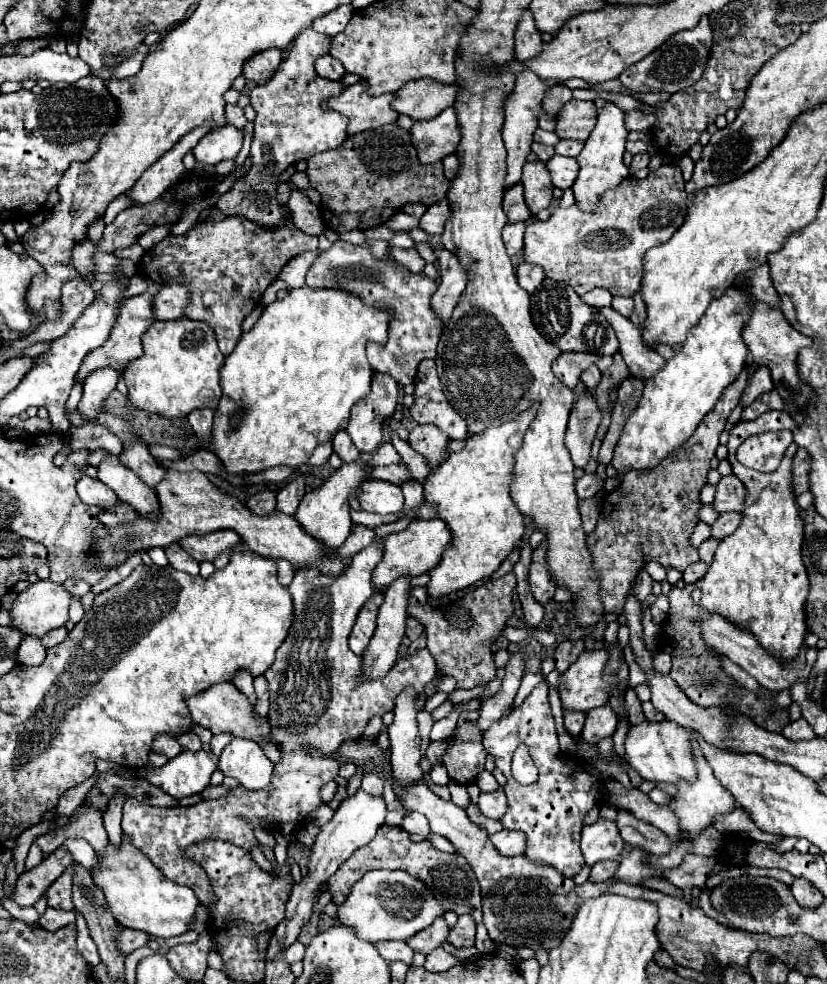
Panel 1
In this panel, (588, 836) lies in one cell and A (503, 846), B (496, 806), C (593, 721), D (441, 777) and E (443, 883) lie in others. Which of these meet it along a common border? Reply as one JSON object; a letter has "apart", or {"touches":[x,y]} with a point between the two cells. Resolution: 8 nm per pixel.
{"A":"apart","B":"apart","C":"apart","D":"apart","E":"apart"}

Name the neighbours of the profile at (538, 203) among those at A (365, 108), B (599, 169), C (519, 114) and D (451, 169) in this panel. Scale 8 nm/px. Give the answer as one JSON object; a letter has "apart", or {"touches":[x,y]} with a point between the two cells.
{"A":"apart","B":"apart","C":{"touches":[522,171]},"D":"apart"}

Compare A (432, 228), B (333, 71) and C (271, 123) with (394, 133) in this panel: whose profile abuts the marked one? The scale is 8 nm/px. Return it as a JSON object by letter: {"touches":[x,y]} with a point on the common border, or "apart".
{"A":{"touches":[436,201]},"B":"apart","C":{"touches":[328,149]}}

